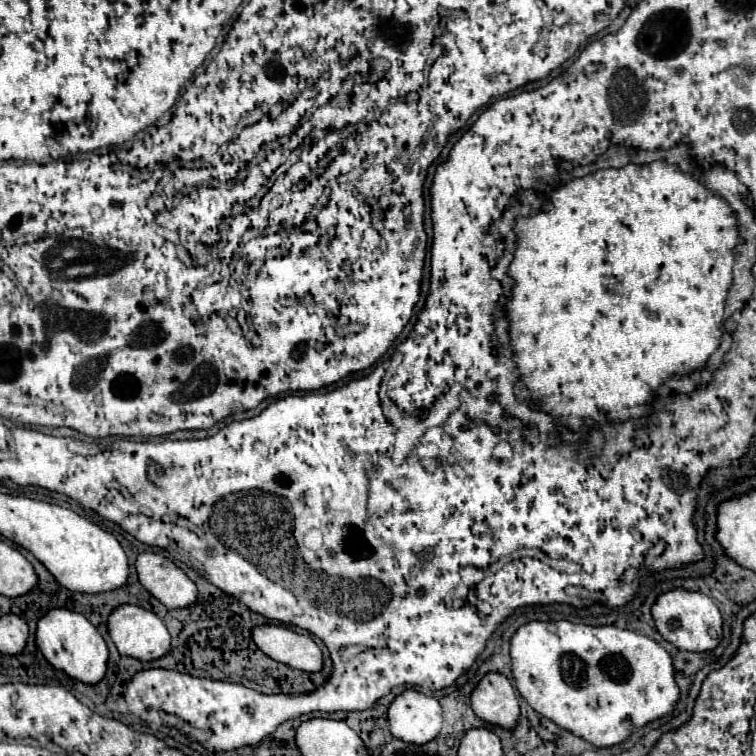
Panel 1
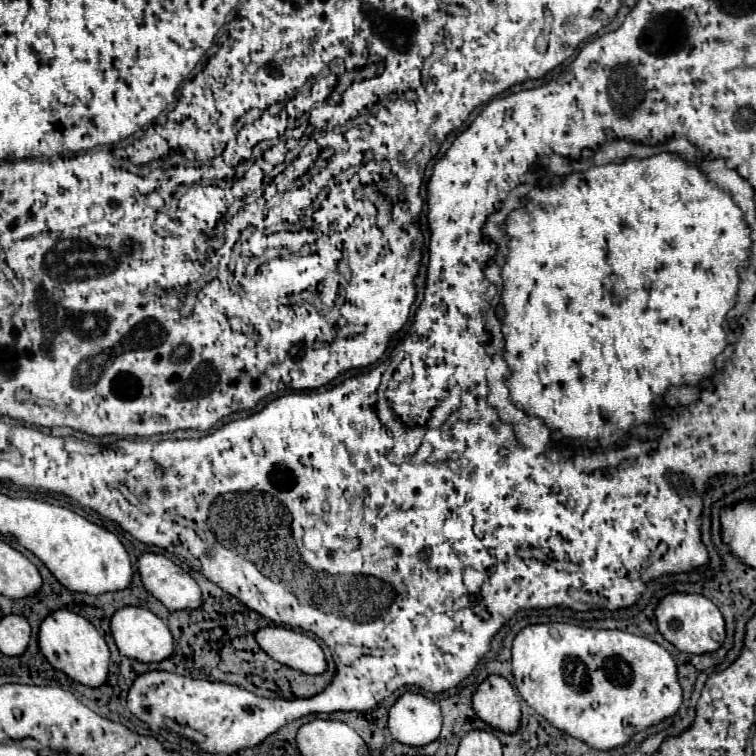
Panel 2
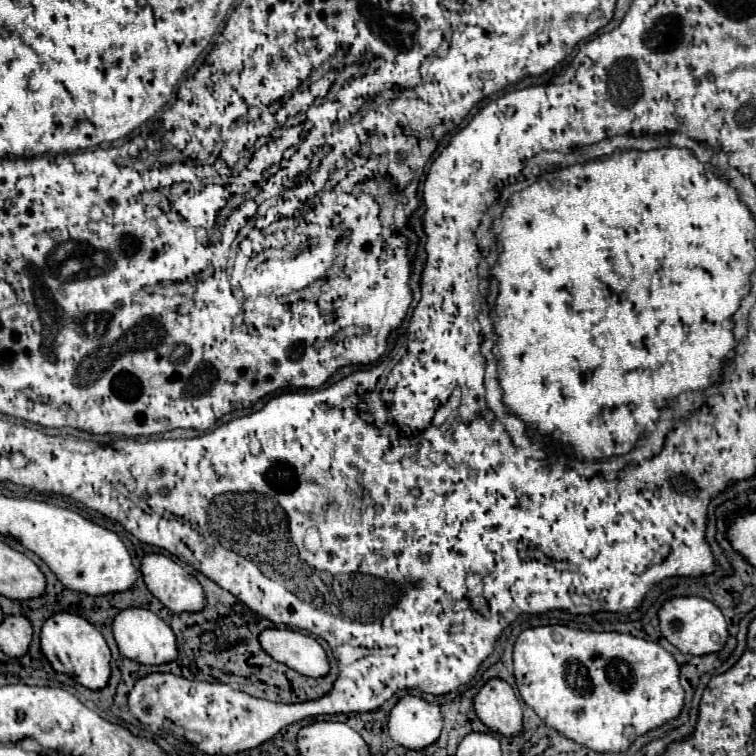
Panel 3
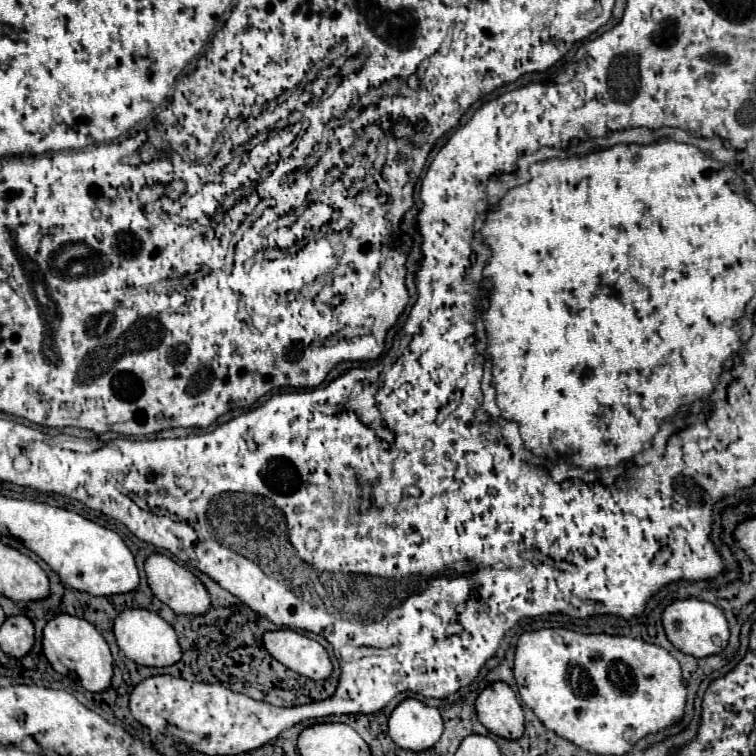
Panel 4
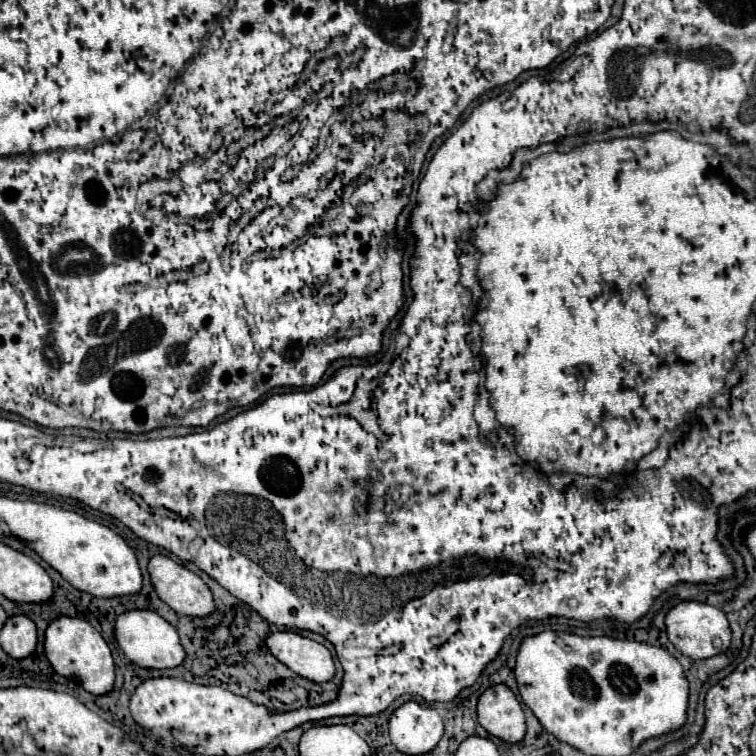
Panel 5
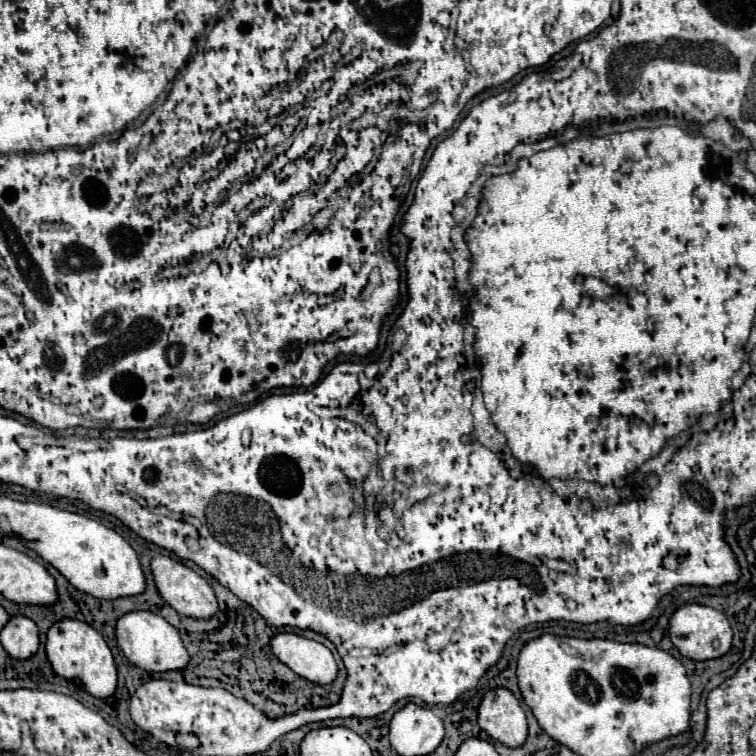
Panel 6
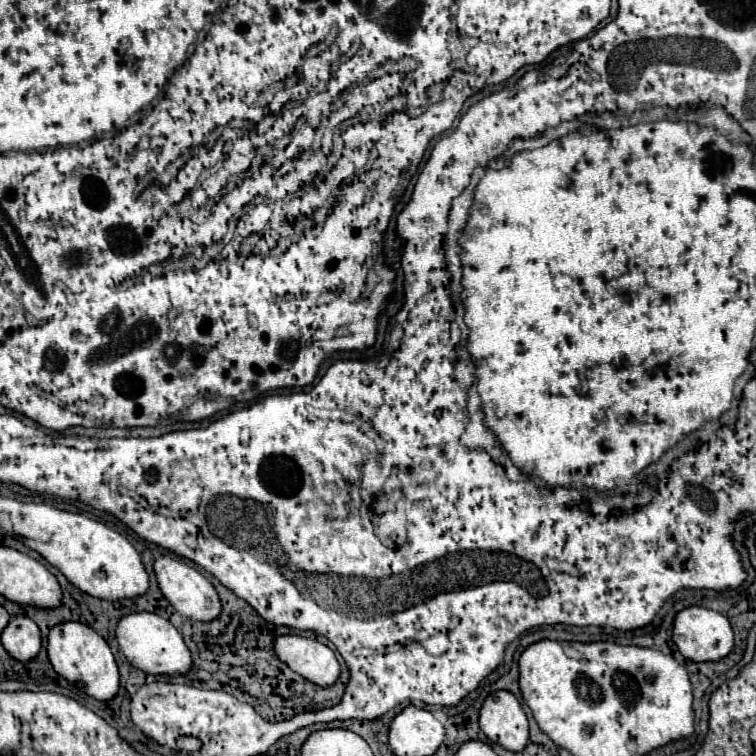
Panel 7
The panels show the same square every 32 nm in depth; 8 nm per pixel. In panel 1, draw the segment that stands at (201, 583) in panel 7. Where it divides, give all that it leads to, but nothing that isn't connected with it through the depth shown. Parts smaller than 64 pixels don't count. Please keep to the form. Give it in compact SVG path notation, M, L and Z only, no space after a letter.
M142 552L136 556L134 566L140 584L168 610L196 602L194 582L168 558L154 552Z

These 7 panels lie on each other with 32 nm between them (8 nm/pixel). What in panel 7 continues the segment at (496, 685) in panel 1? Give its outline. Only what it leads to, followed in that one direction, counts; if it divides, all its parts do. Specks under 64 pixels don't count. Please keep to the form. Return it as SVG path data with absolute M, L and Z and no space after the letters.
M508 690L488 694L480 708L478 722L482 732L506 750L518 752L528 742L526 714L516 696Z

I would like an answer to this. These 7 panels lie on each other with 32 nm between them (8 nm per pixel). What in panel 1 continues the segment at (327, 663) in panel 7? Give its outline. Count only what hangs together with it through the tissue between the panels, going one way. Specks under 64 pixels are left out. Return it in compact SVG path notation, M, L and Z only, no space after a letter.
M262 624L252 628L252 640L276 662L306 672L322 668L322 652L316 642L304 634L288 630L282 624Z

